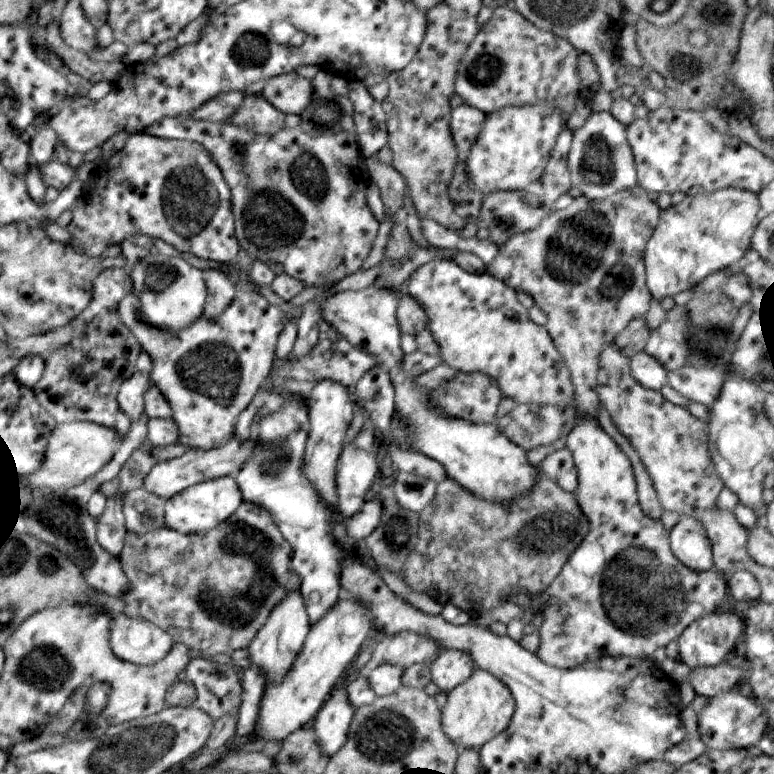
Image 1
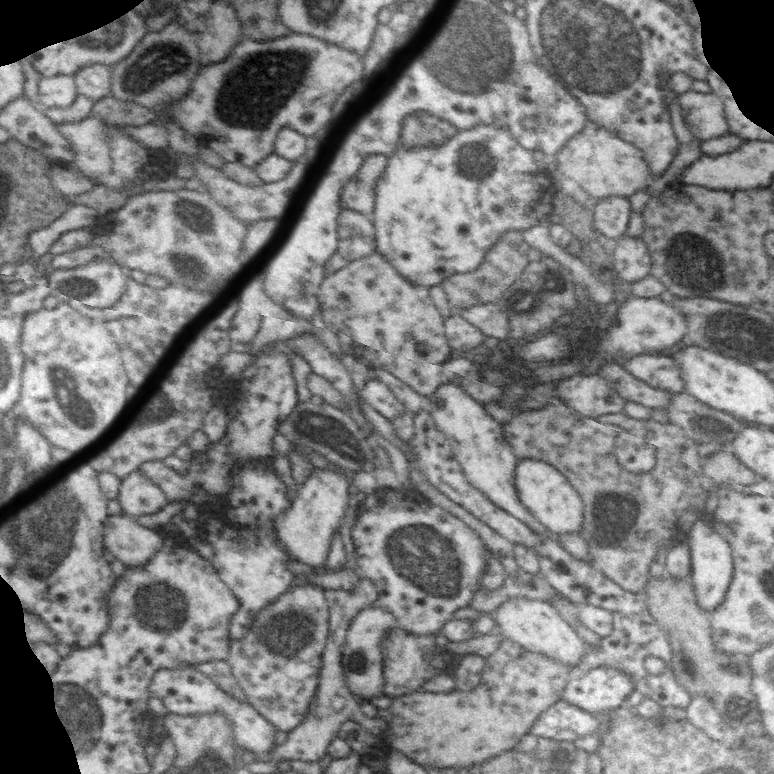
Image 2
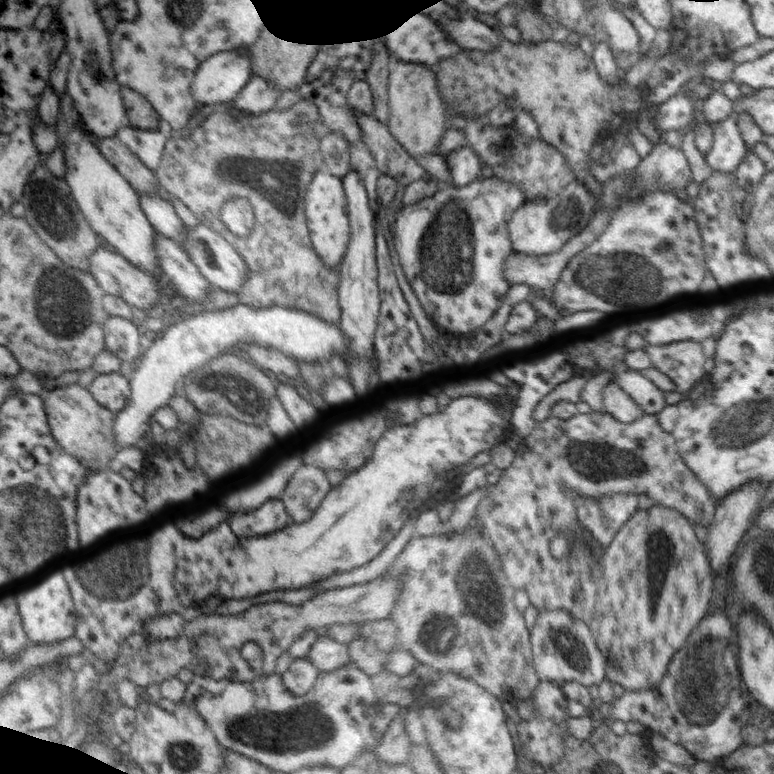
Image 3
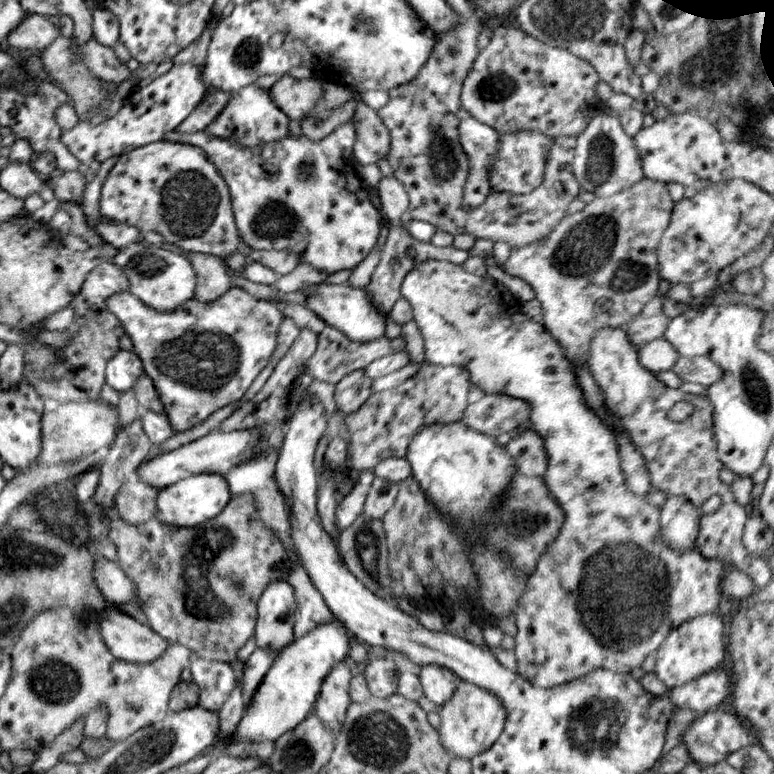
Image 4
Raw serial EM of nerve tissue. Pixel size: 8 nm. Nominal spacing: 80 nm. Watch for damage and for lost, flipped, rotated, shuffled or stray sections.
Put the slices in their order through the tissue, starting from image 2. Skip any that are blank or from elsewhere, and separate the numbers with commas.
2, 3, 4, 1

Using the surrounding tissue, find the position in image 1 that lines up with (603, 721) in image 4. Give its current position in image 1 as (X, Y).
(624, 704)

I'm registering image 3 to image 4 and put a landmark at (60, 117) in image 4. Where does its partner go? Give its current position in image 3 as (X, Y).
(759, 163)

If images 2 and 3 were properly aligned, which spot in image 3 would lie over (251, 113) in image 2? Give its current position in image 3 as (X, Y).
(317, 716)

